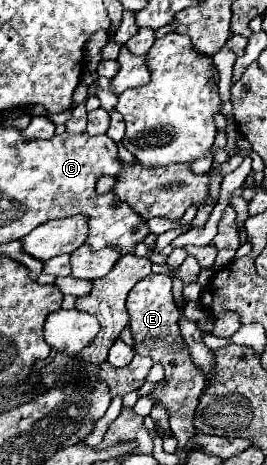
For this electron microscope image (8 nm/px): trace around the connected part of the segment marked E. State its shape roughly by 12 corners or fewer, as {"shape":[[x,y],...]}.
{"shape":[[166,273],[126,299],[134,351],[160,363],[148,397],[168,411],[178,445],[196,435],[206,385],[178,331]]}

